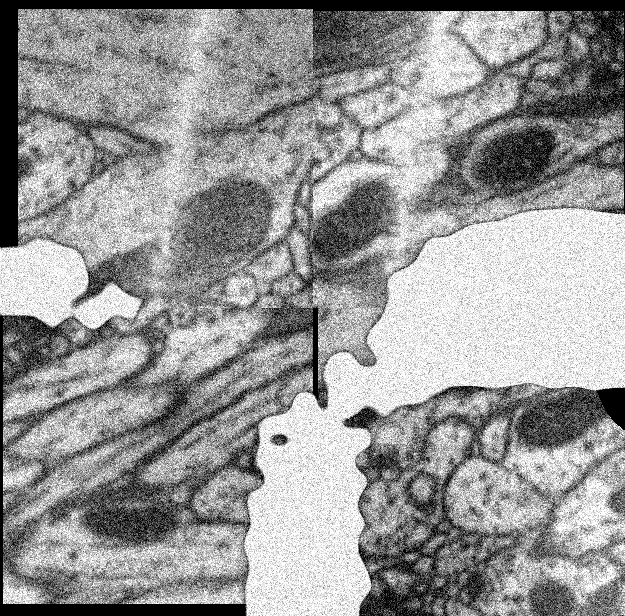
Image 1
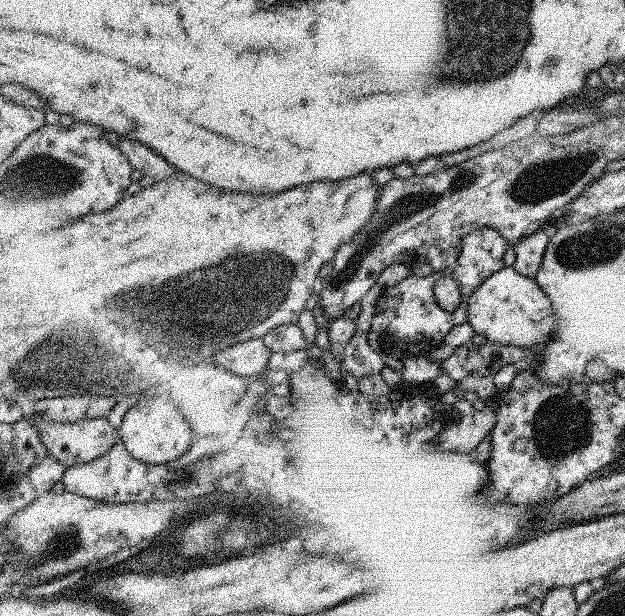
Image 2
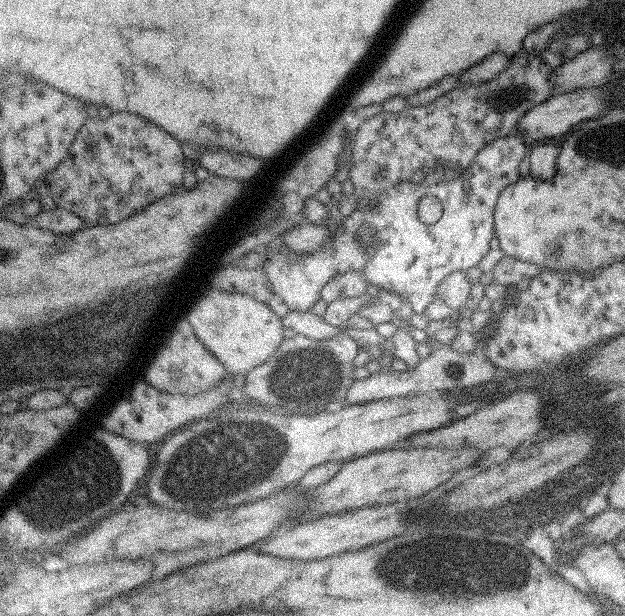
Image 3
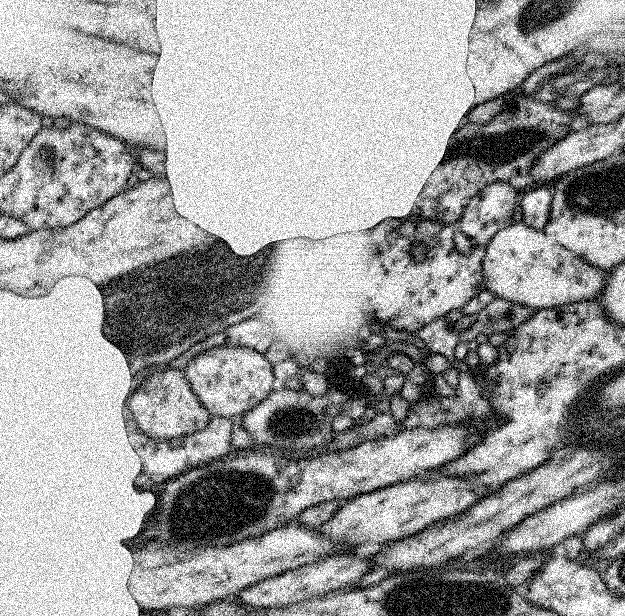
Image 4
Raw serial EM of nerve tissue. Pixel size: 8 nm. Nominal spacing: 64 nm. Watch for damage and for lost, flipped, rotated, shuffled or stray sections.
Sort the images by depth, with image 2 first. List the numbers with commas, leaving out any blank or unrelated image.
2, 1, 4, 3

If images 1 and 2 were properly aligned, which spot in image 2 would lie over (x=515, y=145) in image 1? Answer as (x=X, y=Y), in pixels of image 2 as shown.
(x=210, y=524)

